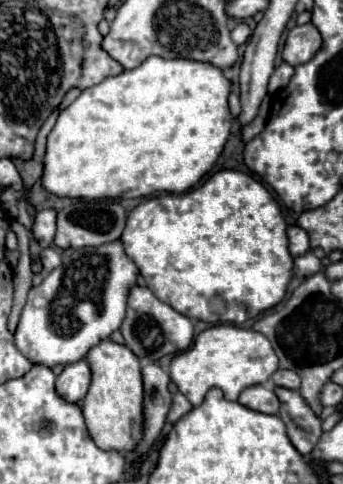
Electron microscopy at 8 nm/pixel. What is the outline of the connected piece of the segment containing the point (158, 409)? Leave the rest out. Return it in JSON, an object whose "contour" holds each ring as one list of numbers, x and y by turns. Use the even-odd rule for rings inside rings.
{"contour":[[149,363,143,367,143,387,145,387,145,401,143,401,145,425,143,427,145,429,143,429,143,441,137,445,133,453,125,457,127,463,141,457,159,437,165,425,165,415,169,411,169,401,171,401,171,393,167,385,169,385,169,375,157,363]]}

